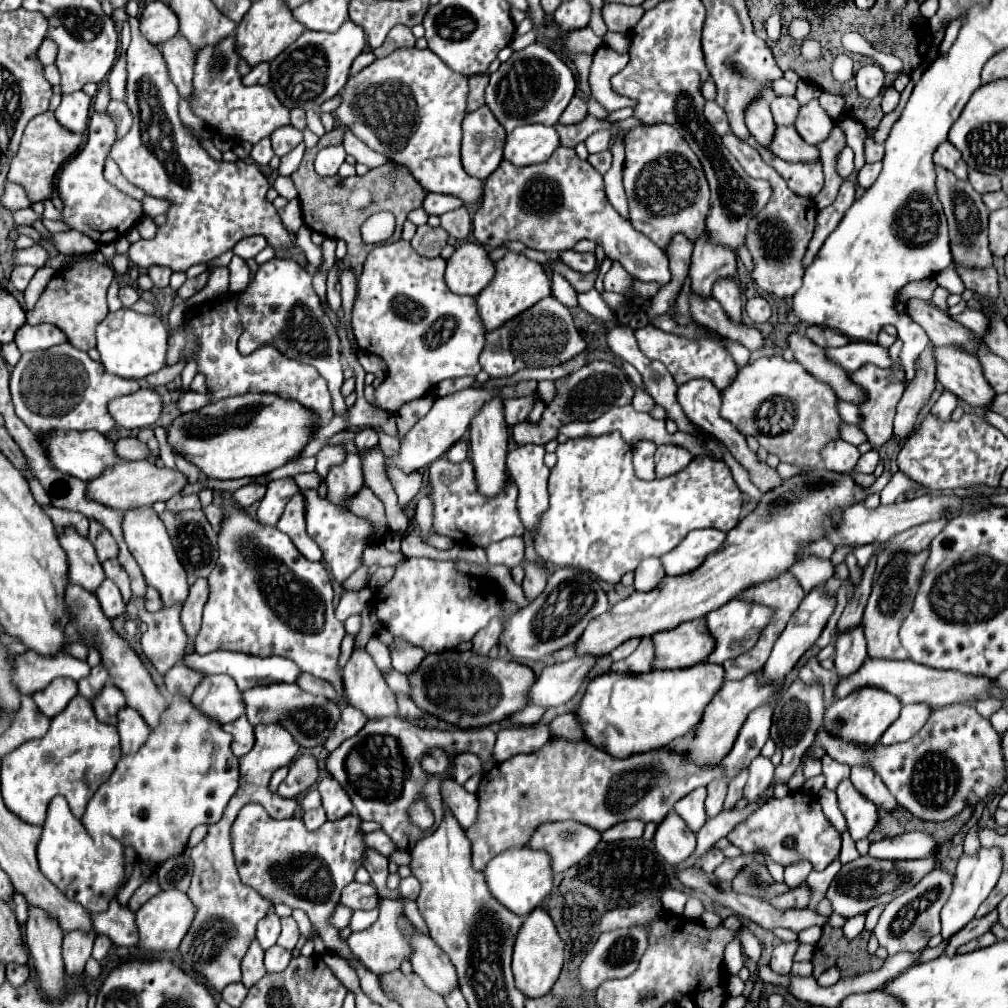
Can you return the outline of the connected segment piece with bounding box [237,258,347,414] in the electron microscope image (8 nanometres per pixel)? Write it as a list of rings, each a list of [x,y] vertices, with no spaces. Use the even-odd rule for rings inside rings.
[[[269,260],[259,266],[249,286],[237,296],[239,314],[243,316],[243,334],[239,336],[239,352],[243,356],[253,350],[273,344],[287,358],[309,364],[317,368],[319,374],[329,382],[329,392],[333,398],[335,414],[347,410],[341,394],[343,384],[343,364],[341,364],[341,346],[339,336],[325,314],[319,296],[311,286],[311,274],[293,260]]]

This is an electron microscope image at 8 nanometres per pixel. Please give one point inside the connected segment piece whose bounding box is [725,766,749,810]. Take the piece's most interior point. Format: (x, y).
(736, 784)

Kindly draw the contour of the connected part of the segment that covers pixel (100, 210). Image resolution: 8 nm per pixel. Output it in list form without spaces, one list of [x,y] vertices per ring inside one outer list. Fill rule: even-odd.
[[[93,112],[85,146],[77,156],[73,156],[73,160],[67,160],[63,164],[57,176],[57,194],[65,202],[63,222],[87,234],[99,244],[109,244],[119,236],[127,234],[131,228],[139,224],[139,218],[143,216],[143,204],[135,198],[129,198],[125,192],[115,188],[103,176],[105,160],[111,144],[115,142],[115,136],[117,136],[115,120],[107,112]]]

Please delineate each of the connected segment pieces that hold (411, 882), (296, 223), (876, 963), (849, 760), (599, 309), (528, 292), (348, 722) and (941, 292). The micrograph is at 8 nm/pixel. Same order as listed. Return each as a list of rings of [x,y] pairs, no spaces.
[[[409,876],[409,878],[403,878],[403,880],[401,880],[401,886],[399,886],[401,896],[415,900],[419,894],[419,890],[421,890],[421,882],[419,882],[415,876]]]
[[[297,198],[291,200],[285,208],[279,208],[277,212],[279,212],[281,220],[283,220],[283,226],[285,226],[287,232],[291,232],[291,234],[303,224],[303,220],[301,220],[301,206],[299,206],[299,200],[297,200]]]
[[[829,924],[823,926],[823,934],[815,946],[813,954],[813,976],[821,976],[827,968],[839,966],[841,976],[857,976],[869,970],[879,970],[885,960],[867,952],[869,932],[863,930],[857,938],[845,938],[841,928]]]
[[[955,704],[933,710],[931,718],[909,742],[889,748],[877,746],[869,754],[861,754],[861,750],[829,734],[825,728],[819,728],[815,744],[839,762],[849,766],[853,766],[853,762],[863,762],[875,768],[893,798],[921,820],[949,820],[965,806],[977,806],[1005,780],[1005,760],[999,750],[999,734],[987,718],[977,714],[973,704]]]
[[[589,290],[589,292],[583,292],[583,294],[577,294],[577,302],[579,302],[579,308],[583,308],[585,312],[601,318],[603,322],[613,320],[613,322],[619,324],[617,314],[603,302],[603,298],[599,296],[597,290]]]
[[[507,252],[497,264],[495,264],[495,278],[491,284],[477,296],[477,310],[481,316],[481,322],[487,332],[501,328],[511,318],[519,316],[523,310],[535,306],[539,300],[551,296],[551,280],[545,272],[545,268],[539,262],[533,262],[525,258],[523,254]]]
[[[343,704],[341,706],[341,718],[339,718],[335,730],[331,732],[331,736],[323,742],[323,748],[331,754],[341,742],[345,742],[347,738],[353,738],[365,726],[365,722],[367,722],[367,718],[359,710]]]
[[[937,288],[935,290],[935,294],[933,294],[933,304],[939,308],[939,310],[943,310],[943,314],[947,314],[949,316],[949,306],[947,306],[947,298],[949,298],[949,290],[947,288]]]

